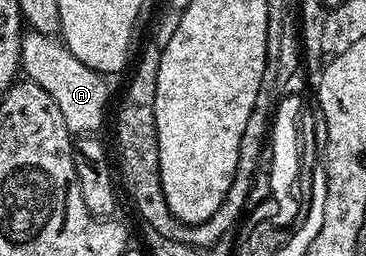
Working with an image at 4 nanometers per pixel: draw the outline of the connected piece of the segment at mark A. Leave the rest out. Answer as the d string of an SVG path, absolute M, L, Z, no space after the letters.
M26 31L21 37L20 71L51 94L55 106L59 106L63 113L63 122L67 122L70 133L91 134L98 131L109 100L106 79L90 67L83 66L83 62L70 54L64 43L58 42L52 35Z

